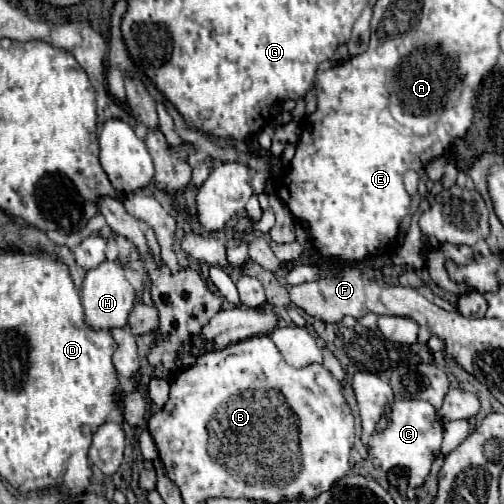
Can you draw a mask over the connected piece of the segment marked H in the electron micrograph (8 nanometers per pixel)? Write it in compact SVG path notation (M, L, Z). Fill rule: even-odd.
M105 260L103 264L87 272L81 288L81 304L85 308L85 320L91 330L125 328L129 312L133 310L133 302L135 302L135 290L125 278L125 268L119 262Z

